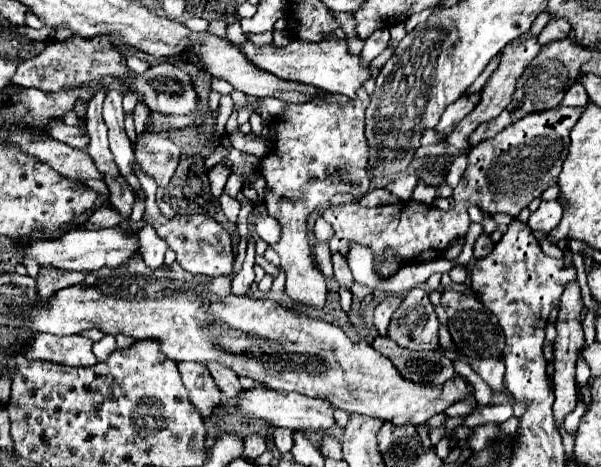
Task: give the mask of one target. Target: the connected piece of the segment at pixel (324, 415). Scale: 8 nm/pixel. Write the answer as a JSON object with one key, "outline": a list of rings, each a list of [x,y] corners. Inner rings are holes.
{"outline":[[[256,386],[240,396],[240,402],[236,406],[242,416],[246,418],[264,418],[266,422],[272,422],[274,426],[284,426],[290,430],[302,428],[302,430],[328,430],[336,424],[334,420],[334,406],[328,402],[328,398],[310,398],[298,392],[278,392],[270,388]]]}

